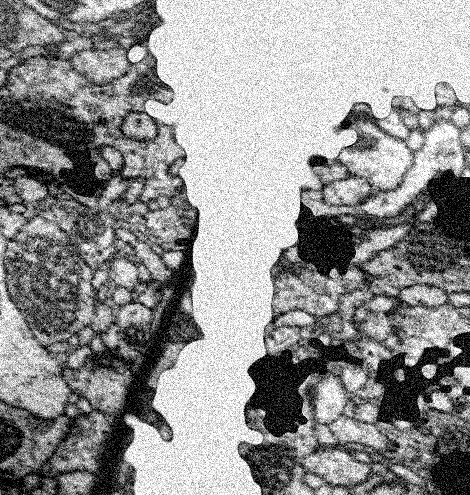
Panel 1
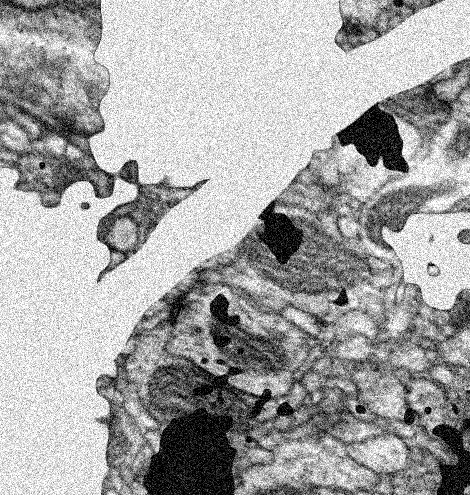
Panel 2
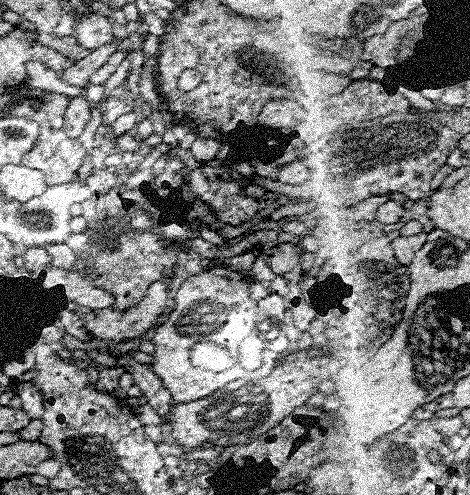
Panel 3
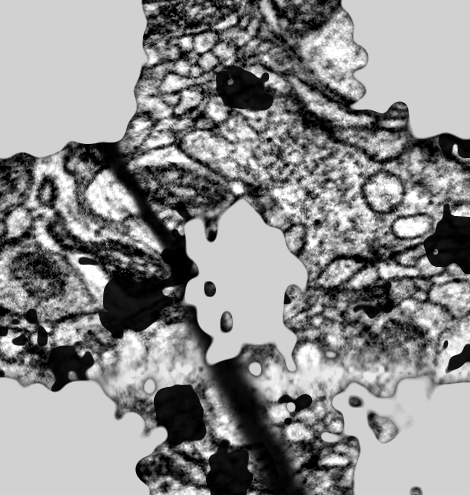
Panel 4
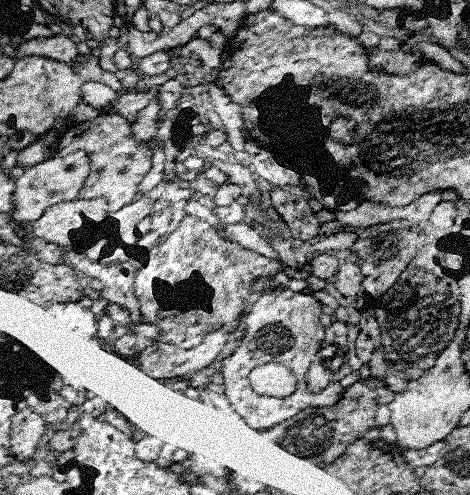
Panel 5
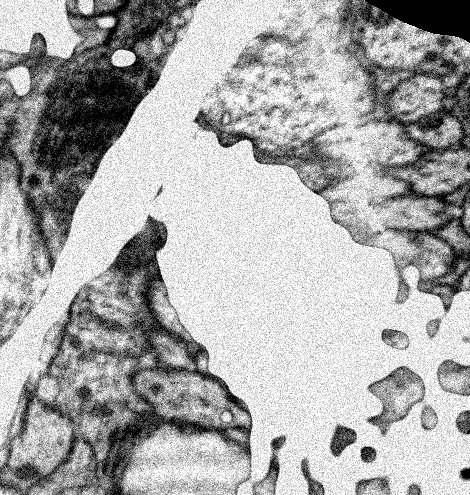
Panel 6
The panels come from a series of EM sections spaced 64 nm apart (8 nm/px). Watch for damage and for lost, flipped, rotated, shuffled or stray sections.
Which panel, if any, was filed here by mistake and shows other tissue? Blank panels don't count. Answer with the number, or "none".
6

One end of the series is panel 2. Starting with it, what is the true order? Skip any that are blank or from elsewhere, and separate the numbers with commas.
2, 4, 1, 3, 5

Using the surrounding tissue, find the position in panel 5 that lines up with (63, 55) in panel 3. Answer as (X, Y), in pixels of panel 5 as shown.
(123, 82)

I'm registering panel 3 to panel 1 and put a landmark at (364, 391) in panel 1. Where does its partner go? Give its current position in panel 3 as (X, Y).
(2, 377)

